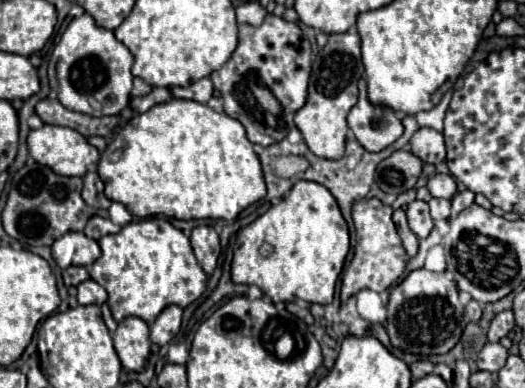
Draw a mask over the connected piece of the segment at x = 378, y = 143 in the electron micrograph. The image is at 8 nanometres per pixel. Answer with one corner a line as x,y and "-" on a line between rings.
359,80
359,102
351,108
347,124
353,130
357,142
369,152
385,150
405,130
395,110
369,102
365,80

